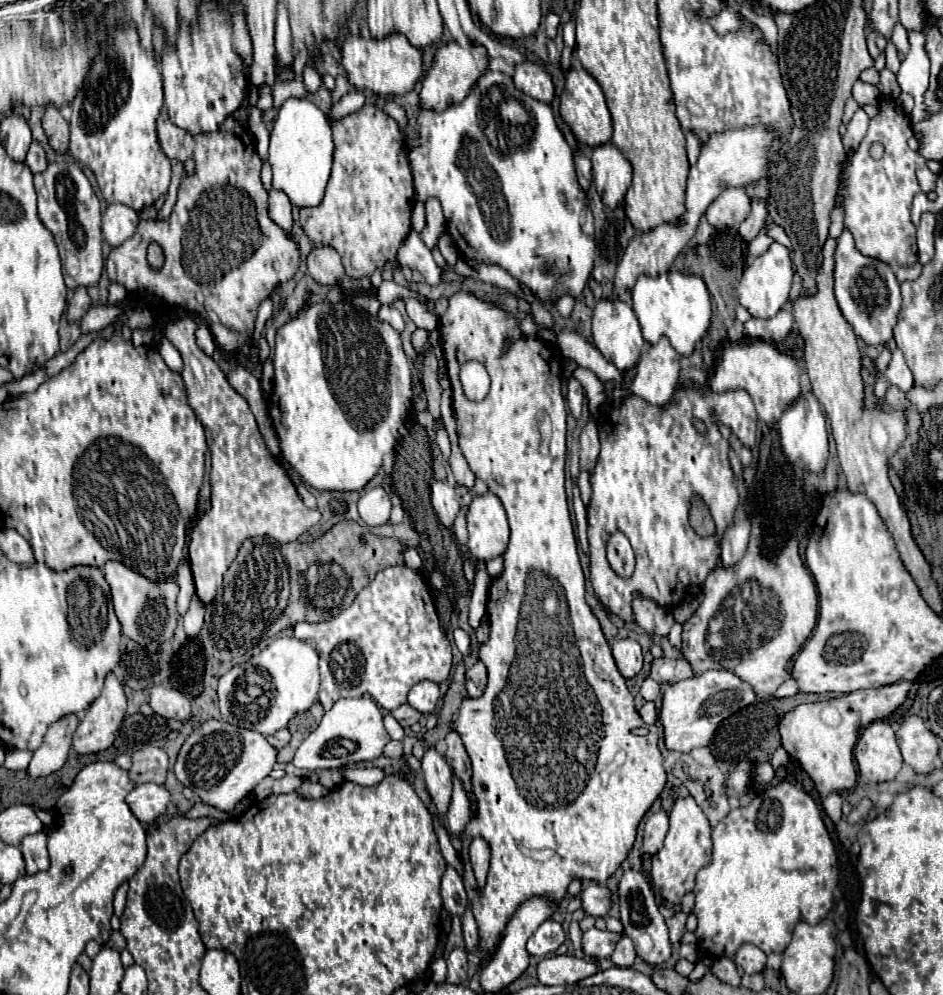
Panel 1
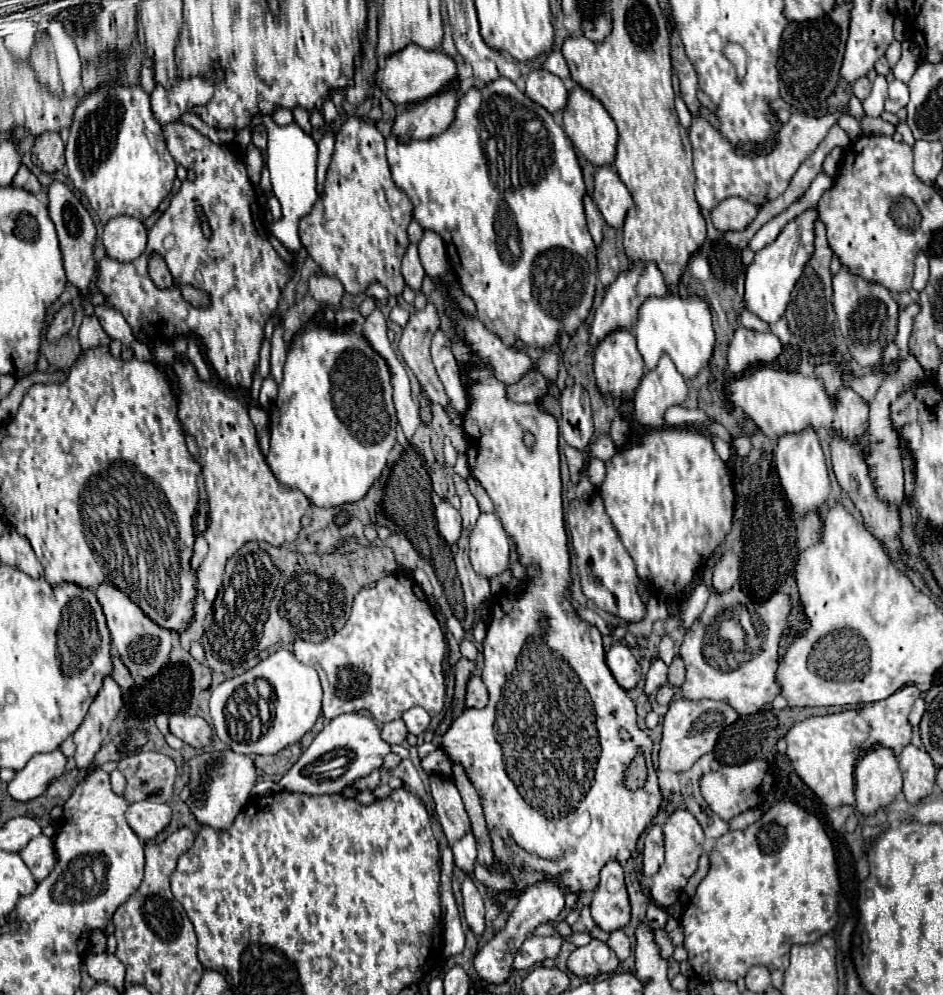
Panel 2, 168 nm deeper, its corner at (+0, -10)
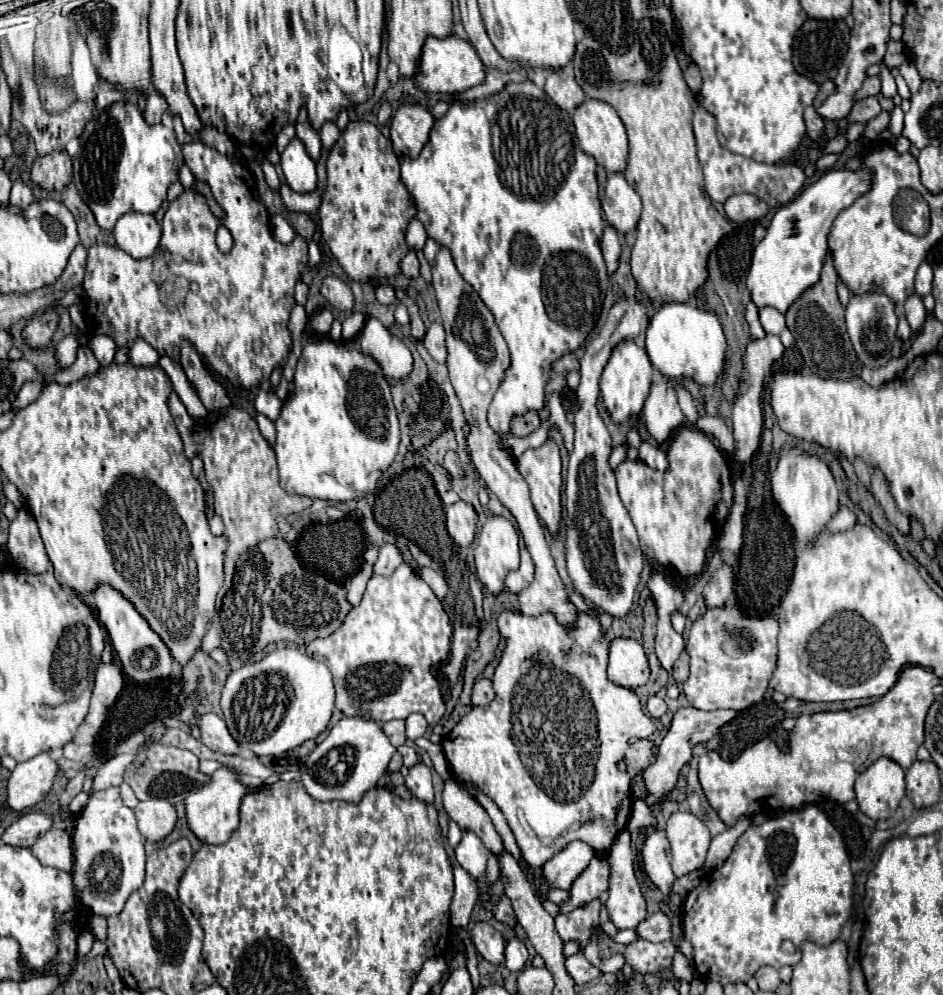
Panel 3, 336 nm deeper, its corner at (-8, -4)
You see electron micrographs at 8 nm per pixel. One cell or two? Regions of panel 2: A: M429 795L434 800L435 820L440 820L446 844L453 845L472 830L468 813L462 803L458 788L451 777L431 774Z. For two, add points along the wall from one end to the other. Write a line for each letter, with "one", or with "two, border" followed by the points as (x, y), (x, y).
A: one

